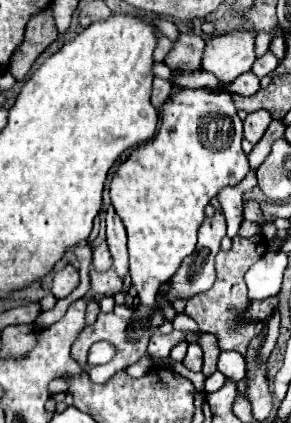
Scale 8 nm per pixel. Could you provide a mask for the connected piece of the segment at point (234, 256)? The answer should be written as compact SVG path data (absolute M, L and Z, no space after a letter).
M256 234L250 238L236 236L232 240L232 250L228 250L228 252L220 250L216 256L216 270L218 270L216 284L208 292L202 292L200 296L192 296L192 300L186 302L184 312L198 322L200 332L208 332L218 338L220 350L236 350L244 356L252 336L256 336L256 332L260 332L260 328L264 328L264 322L254 322L254 324L240 322L240 316L248 308L248 290L246 290L244 274L256 260L260 260L260 256L264 256L266 244L268 242L264 240L262 234Z

